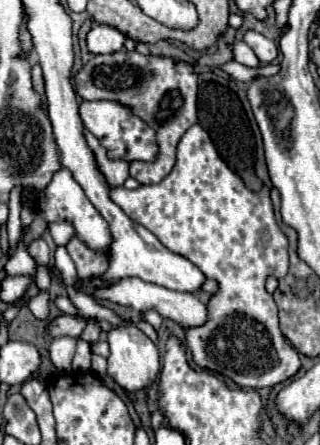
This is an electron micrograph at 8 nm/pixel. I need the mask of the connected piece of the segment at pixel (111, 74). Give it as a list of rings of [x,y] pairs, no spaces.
[[[115,51],[109,55],[93,55],[91,61],[85,63],[83,69],[77,73],[75,89],[79,97],[85,101],[101,101],[101,99],[119,101],[121,105],[127,105],[131,113],[135,113],[139,119],[147,121],[147,125],[155,129],[155,135],[159,141],[159,157],[155,161],[131,161],[129,163],[131,177],[143,185],[159,183],[171,171],[171,167],[175,165],[177,141],[193,123],[197,123],[197,73],[193,71],[191,63],[169,57],[169,55],[141,55],[137,51],[129,51],[129,53]]]

